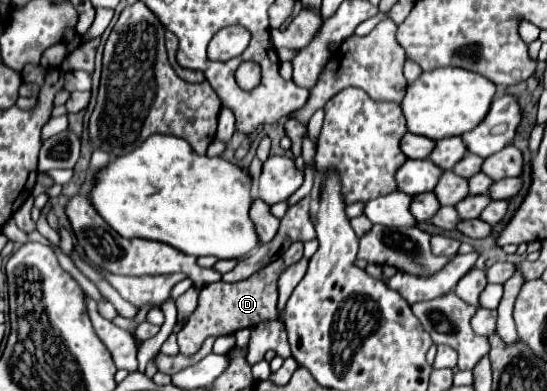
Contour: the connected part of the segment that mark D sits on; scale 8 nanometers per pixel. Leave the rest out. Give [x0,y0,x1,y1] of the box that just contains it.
[177,243,303,357]

